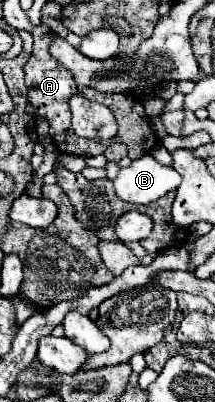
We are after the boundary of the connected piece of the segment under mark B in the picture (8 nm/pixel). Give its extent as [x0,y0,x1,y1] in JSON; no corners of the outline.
[113,154,181,206]

